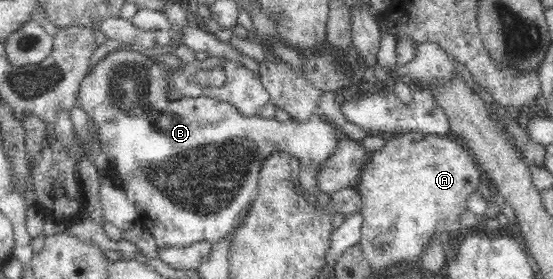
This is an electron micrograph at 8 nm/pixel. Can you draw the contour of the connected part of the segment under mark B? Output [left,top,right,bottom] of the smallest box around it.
[78,49,343,248]

